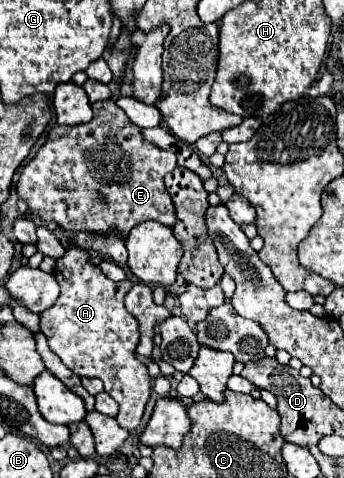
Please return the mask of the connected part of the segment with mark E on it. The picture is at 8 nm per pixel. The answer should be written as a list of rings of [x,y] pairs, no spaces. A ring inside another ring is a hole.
[[[105,99],[105,101],[97,101],[93,103],[93,119],[89,123],[83,125],[73,125],[73,127],[65,127],[65,125],[55,125],[45,141],[45,145],[37,151],[37,155],[23,167],[21,177],[17,181],[17,195],[19,199],[27,201],[29,211],[33,213],[33,217],[47,221],[47,223],[57,223],[59,227],[67,229],[67,231],[95,231],[95,233],[103,233],[109,227],[119,227],[119,231],[123,235],[127,235],[131,231],[131,227],[135,227],[141,221],[153,219],[159,221],[163,225],[173,225],[175,221],[175,209],[173,209],[173,201],[163,185],[163,177],[165,173],[173,171],[177,165],[175,155],[169,151],[161,151],[155,145],[149,145],[149,141],[143,139],[141,129],[129,121],[129,117],[125,117],[125,113],[115,105],[113,99]],[[119,167],[129,167],[129,177],[123,179],[113,179],[113,181],[105,181],[103,177],[107,177],[109,169],[113,169],[113,175],[119,173]],[[97,191],[101,191],[107,197],[107,203],[99,203],[97,201]]]

